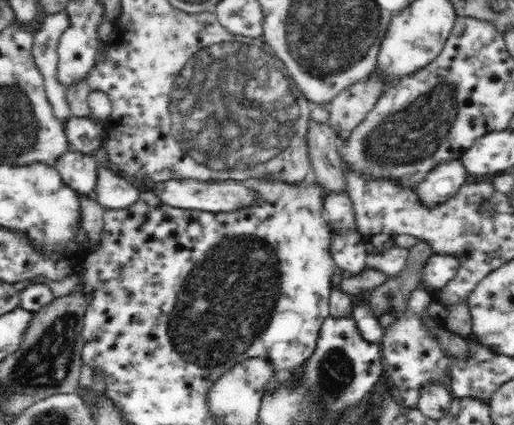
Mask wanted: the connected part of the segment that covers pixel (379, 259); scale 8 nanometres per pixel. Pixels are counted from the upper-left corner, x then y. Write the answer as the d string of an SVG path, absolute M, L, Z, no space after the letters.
M374 234L367 243L366 267L380 270L387 277L395 277L407 268L410 251L394 243L393 236Z

